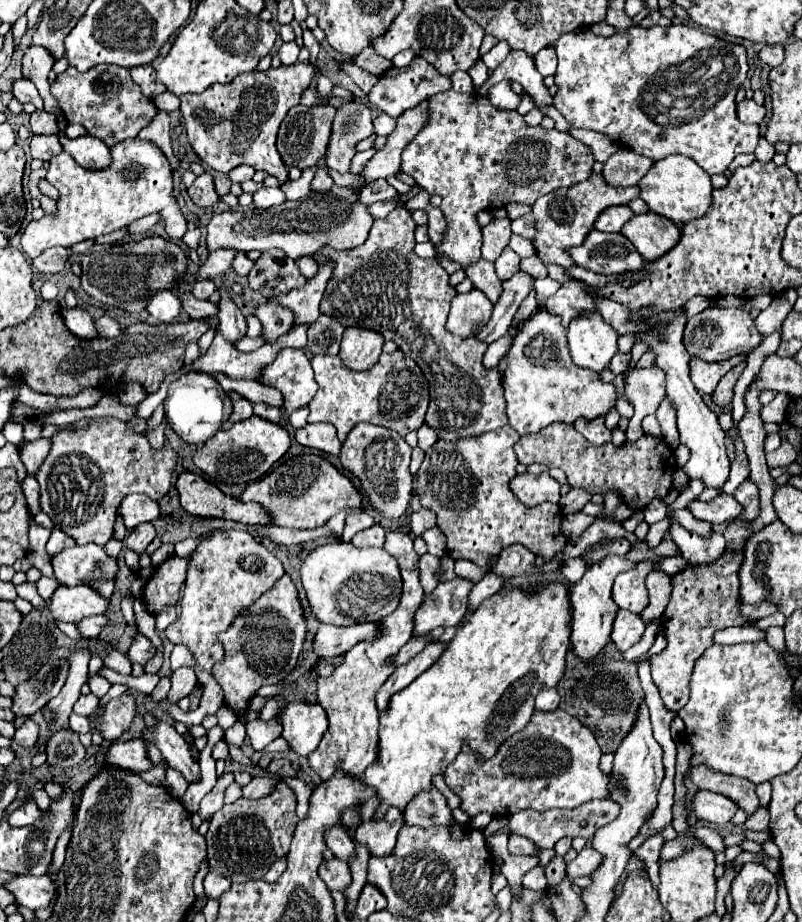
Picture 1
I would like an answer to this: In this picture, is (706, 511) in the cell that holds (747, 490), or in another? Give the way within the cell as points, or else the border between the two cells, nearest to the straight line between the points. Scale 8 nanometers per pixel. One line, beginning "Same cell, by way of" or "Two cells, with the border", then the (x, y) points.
Two cells, with the border (733, 495), (733, 497), (736, 499), (736, 502), (739, 502), (743, 506), (743, 514), (741, 515), (741, 517), (739, 517), (739, 519)

